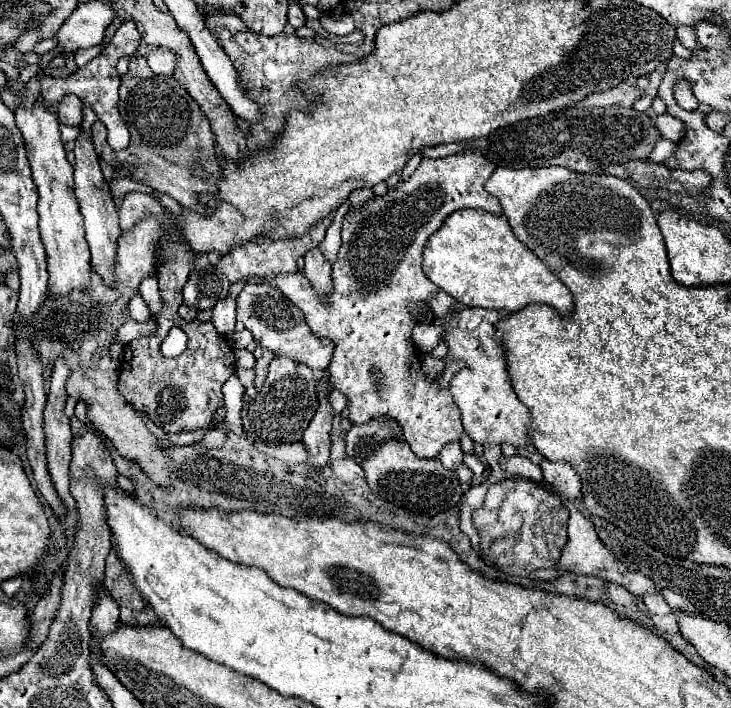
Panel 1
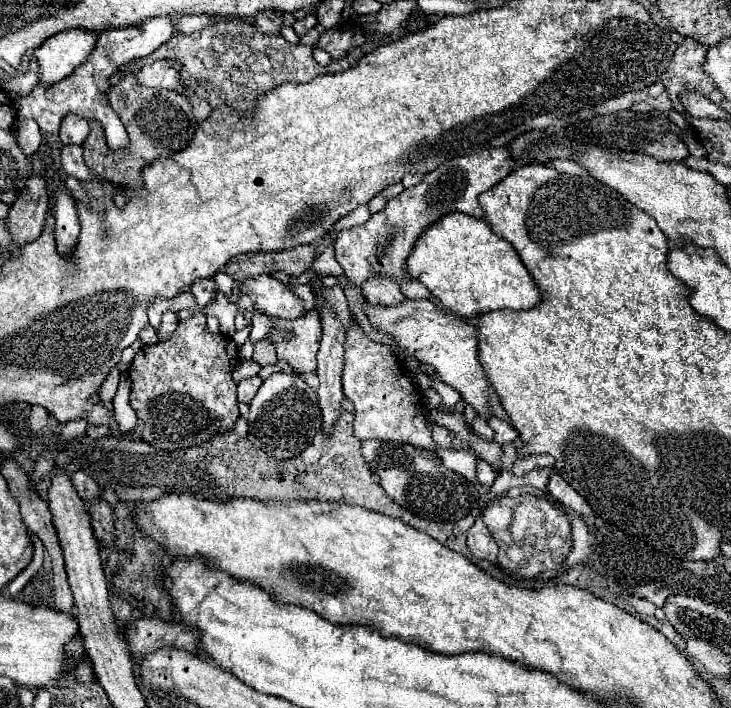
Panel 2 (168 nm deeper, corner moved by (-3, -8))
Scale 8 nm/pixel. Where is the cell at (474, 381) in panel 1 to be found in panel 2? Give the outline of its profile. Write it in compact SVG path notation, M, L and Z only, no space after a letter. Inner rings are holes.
M406 298L404 302L394 306L382 306L382 304L372 306L366 302L364 312L374 330L388 334L398 348L412 354L416 360L434 366L442 382L458 390L462 400L470 404L478 416L482 418L490 416L490 396L494 396L494 390L478 362L478 344L476 344L478 330L474 324L456 318L454 314L438 308L430 300Z

